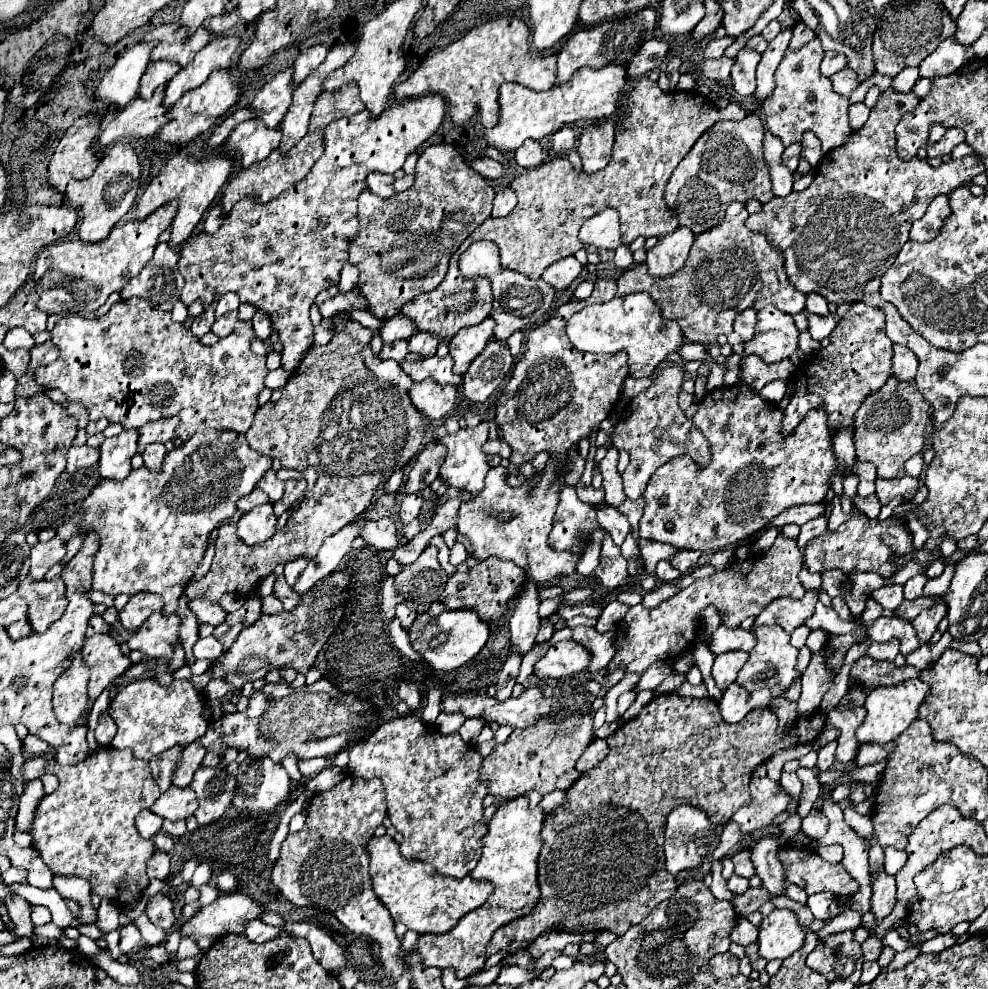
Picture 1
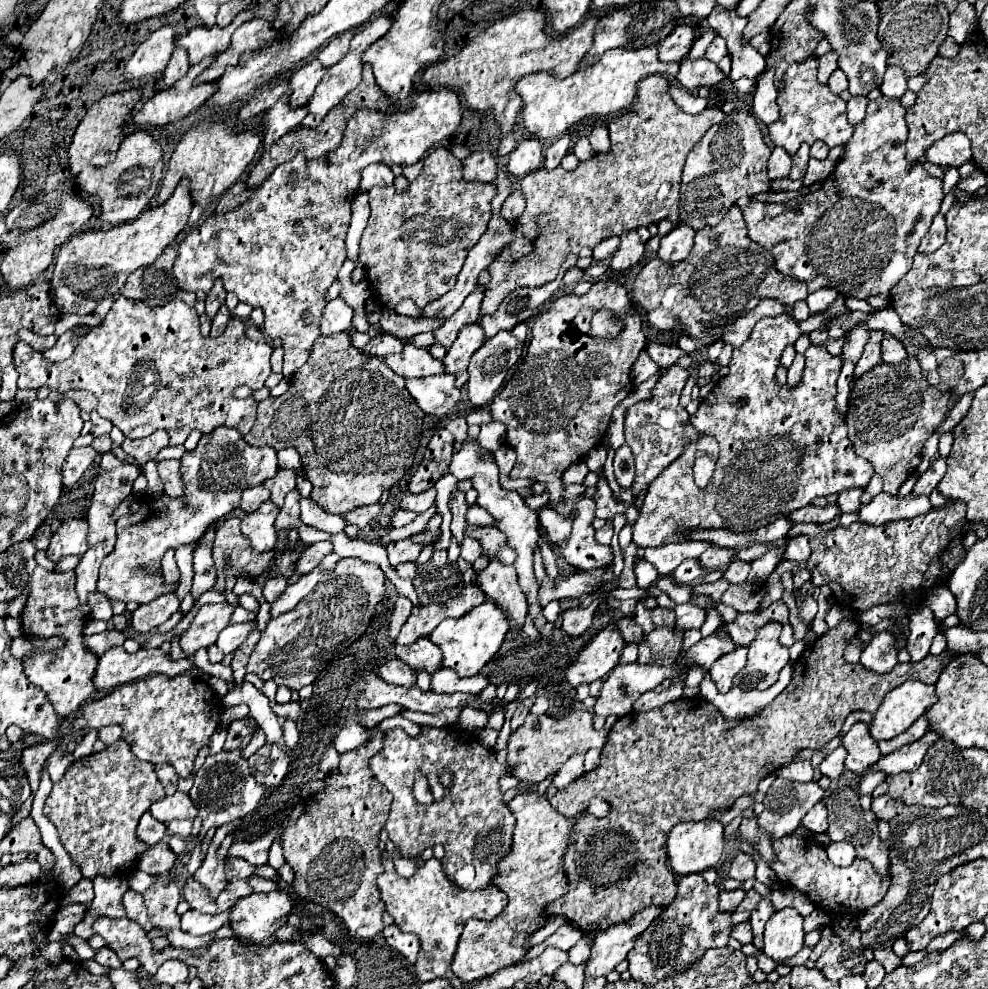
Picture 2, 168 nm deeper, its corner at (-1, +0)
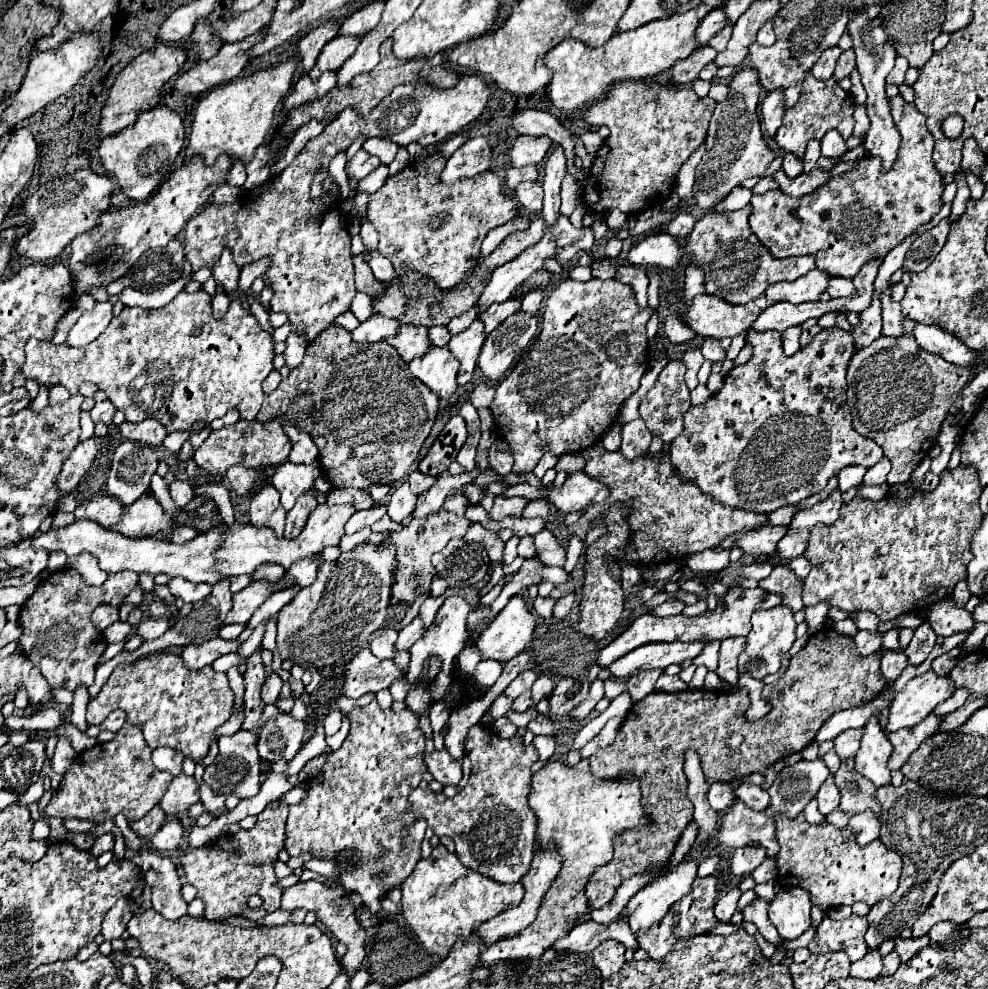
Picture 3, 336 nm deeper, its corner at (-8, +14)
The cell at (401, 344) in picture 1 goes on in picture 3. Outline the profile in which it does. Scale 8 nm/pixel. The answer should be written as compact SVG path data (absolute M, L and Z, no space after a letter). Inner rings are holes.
M374 314L352 332L352 338L356 342L380 342L390 336L396 336L398 328L400 328L400 322L396 322L394 318Z

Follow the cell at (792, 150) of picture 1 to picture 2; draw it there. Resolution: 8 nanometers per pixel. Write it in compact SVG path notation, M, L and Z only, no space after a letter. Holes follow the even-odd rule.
M801 144L799 152L793 156L793 166L789 172L789 180L801 180L807 172L807 162L809 162L809 144Z

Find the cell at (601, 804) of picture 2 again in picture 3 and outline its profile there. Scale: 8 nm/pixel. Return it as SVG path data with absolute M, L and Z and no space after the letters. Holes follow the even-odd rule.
M582 758L576 766L568 768L564 762L548 762L542 770L532 776L532 788L528 796L528 806L538 818L536 846L538 850L548 850L550 846L562 856L562 870L546 892L542 906L538 908L538 918L520 934L512 938L502 938L490 946L480 948L480 964L492 966L500 960L526 960L540 958L546 948L568 934L576 914L588 912L588 900L584 896L584 886L588 876L600 864L612 860L612 838L618 830L630 826L644 826L646 814L640 806L640 786L636 778L602 780L590 774L590 762Z

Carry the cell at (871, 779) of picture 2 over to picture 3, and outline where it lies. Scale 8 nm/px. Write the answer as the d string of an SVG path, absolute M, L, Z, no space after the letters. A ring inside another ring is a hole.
M930 714L912 728L900 728L896 732L890 732L888 740L894 746L894 750L892 750L892 756L888 758L888 768L900 770L904 762L910 758L910 754L920 746L920 742L936 732L936 726L940 726L940 720L942 720L940 716Z

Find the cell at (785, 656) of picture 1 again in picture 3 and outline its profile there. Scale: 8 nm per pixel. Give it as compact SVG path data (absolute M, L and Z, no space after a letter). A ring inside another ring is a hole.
M784 604L770 608L770 610L758 610L752 616L752 630L746 636L748 646L738 658L738 672L748 674L756 680L762 680L768 674L776 674L782 668L782 656L792 648L792 644L796 640L794 628L796 628L796 622L794 622L792 610L786 608Z

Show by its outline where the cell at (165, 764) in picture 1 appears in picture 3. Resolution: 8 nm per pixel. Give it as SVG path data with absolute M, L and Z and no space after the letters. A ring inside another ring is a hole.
M156 748L152 752L152 762L158 770L166 770L174 776L180 774L180 752L172 750L172 748Z

